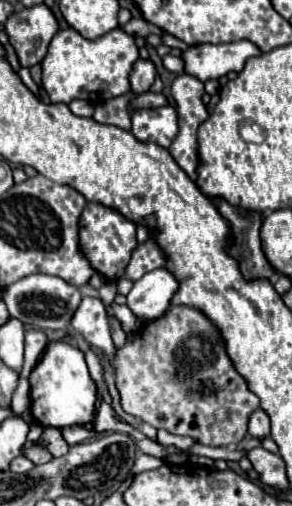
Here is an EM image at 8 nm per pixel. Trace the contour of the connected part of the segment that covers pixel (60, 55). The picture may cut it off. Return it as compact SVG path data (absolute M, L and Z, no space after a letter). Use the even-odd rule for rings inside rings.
M74 28L58 30L42 60L42 86L50 102L70 104L72 100L84 98L92 104L100 104L130 92L130 70L138 56L134 38L120 28L114 28L96 40L82 38Z

